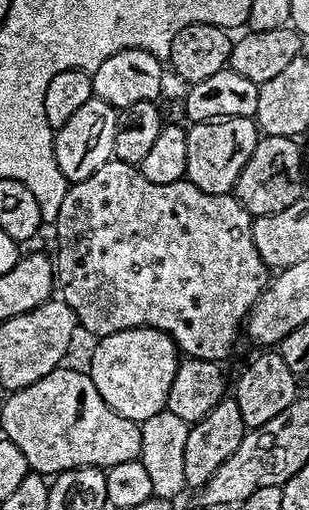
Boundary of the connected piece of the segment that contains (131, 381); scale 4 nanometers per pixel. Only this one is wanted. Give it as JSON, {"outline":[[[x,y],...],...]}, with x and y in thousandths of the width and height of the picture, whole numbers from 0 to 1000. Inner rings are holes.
{"outline":[[[447,639],[366,651],[311,673],[288,731],[353,800],[453,831],[540,802],[547,759],[586,708],[586,688],[544,655],[489,639]]]}

